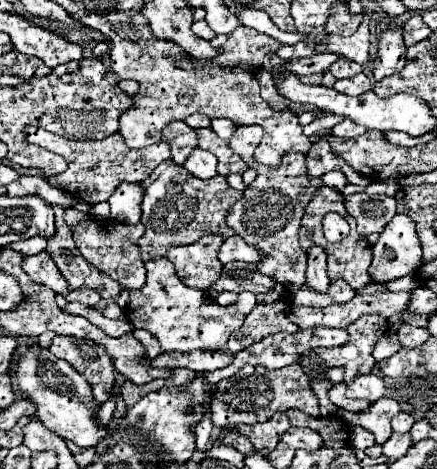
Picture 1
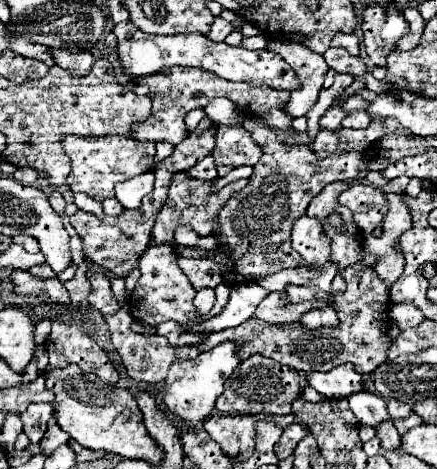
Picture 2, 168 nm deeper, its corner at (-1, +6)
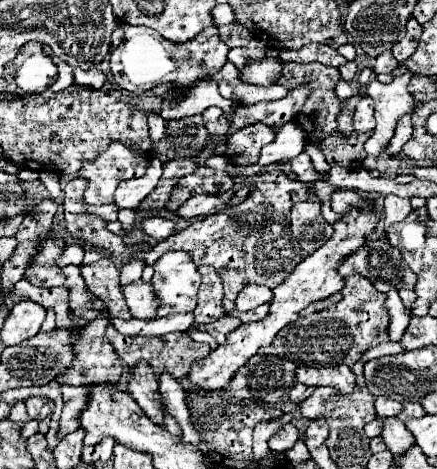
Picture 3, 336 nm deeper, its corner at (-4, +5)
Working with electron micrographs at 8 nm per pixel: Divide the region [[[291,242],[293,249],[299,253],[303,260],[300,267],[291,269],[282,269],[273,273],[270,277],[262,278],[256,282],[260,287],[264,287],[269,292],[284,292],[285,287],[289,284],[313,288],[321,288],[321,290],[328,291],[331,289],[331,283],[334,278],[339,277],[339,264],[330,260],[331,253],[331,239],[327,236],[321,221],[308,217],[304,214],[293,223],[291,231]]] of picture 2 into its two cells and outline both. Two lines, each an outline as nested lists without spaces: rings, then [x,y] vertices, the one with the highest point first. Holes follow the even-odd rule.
[[[304,214],[293,223],[291,242],[304,264],[317,268],[330,260],[331,239],[321,221],[313,217]]]
[[[332,260],[320,267],[313,267],[302,263],[300,267],[291,269],[282,269],[273,273],[270,277],[262,278],[256,282],[260,287],[264,287],[269,292],[284,292],[289,284],[313,288],[321,288],[328,291],[331,289],[331,283],[334,278],[339,277],[339,264]]]

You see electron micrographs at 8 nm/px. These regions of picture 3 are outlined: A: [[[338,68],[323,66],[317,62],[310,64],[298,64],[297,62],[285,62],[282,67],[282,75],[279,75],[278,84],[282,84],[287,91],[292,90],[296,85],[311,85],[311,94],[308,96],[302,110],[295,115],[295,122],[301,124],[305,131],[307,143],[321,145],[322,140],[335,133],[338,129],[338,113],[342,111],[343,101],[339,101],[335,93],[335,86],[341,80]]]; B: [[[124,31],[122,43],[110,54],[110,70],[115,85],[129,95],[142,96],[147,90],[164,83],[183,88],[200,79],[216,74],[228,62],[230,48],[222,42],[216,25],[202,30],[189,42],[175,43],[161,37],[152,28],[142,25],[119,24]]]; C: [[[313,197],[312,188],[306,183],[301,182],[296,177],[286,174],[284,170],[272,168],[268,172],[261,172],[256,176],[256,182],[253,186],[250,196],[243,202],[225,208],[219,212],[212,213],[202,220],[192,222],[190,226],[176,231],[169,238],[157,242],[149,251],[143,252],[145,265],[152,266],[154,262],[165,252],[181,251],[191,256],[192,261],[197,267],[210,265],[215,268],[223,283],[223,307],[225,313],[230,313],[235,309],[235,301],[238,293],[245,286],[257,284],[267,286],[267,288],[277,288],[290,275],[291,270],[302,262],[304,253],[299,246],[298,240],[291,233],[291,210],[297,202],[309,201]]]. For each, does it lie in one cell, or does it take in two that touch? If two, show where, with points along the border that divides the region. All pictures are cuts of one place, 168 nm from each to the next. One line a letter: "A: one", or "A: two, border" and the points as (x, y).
A: one
B: one
C: one

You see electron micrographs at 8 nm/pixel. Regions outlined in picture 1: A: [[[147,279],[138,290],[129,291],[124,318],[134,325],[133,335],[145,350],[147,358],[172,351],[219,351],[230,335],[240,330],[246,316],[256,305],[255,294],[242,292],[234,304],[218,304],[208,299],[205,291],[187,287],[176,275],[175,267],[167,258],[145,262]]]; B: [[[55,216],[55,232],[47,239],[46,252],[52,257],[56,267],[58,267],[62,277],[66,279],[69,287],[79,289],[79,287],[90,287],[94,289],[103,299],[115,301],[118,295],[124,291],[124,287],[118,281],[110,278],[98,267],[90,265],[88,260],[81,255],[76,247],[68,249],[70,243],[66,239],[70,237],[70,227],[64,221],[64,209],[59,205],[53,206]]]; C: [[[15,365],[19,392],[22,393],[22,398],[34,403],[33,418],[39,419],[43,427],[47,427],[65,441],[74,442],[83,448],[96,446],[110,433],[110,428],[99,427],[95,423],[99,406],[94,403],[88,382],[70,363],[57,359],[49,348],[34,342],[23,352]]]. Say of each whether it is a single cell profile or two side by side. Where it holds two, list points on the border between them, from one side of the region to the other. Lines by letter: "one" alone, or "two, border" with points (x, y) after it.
A: two, border (134, 328), (140, 327), (147, 330), (159, 343), (163, 353)
B: one
C: one

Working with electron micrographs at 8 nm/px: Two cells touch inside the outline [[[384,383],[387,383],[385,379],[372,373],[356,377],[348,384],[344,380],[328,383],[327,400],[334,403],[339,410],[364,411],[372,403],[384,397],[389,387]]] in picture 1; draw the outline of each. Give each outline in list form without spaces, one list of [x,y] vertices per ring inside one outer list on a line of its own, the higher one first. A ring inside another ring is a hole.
[[[372,373],[356,377],[352,382],[347,384],[346,396],[351,399],[363,399],[370,404],[384,397],[389,385],[385,379]]]
[[[344,380],[338,383],[328,383],[327,400],[334,403],[334,406],[339,410],[346,410],[351,412],[364,411],[371,404],[363,399],[351,399],[346,396],[347,384]]]

